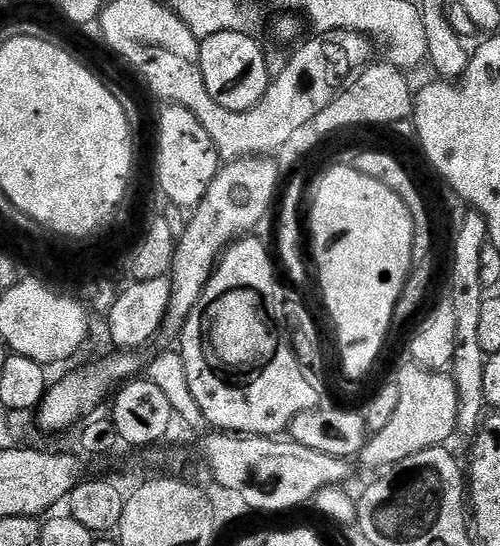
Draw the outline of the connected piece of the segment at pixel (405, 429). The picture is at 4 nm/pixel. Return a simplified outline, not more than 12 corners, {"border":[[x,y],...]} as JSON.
{"border":[[406,362],[399,406],[359,455],[388,470],[457,432],[459,396],[445,370]]}

